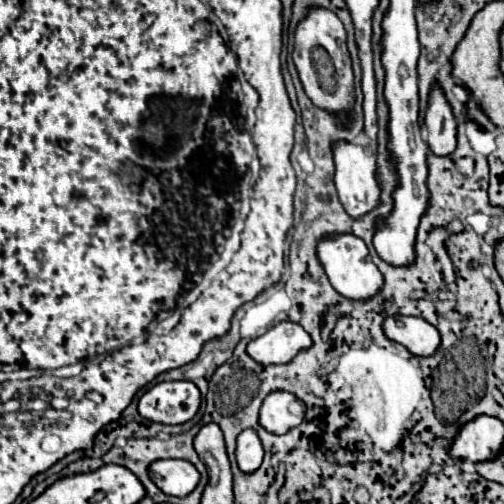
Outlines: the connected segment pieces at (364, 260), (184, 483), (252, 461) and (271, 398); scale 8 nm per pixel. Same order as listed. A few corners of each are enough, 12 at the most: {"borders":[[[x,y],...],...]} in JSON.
{"borders":[[[321,237],[317,259],[333,289],[367,299],[383,285],[363,239]],[[157,459],[149,477],[165,495],[189,495],[199,471],[185,459]],[[253,429],[237,437],[237,465],[251,473],[263,461],[261,439]],[[289,391],[263,399],[261,425],[285,433],[305,417],[305,403]]]}

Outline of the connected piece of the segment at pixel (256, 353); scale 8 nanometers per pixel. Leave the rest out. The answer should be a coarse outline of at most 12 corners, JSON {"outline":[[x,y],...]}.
{"outline":[[277,323],[247,345],[259,365],[289,363],[311,337]]}

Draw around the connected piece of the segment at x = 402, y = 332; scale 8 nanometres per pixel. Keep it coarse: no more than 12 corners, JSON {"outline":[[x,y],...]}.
{"outline":[[393,315],[383,333],[413,355],[433,355],[441,337],[421,317]]}

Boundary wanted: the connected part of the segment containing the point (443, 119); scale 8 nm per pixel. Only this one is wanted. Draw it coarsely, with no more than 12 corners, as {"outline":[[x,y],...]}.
{"outline":[[439,87],[425,113],[433,155],[455,151],[455,119]]}

